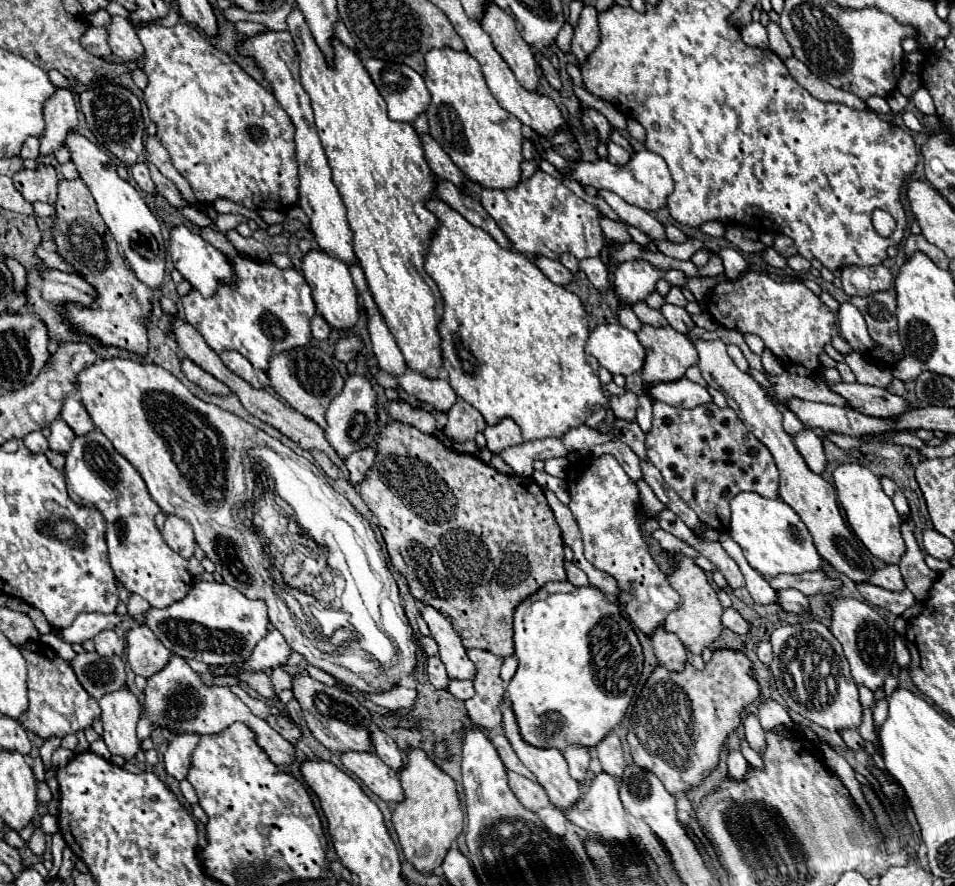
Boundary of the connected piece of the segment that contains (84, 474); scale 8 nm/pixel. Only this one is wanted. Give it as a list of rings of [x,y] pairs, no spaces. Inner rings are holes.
[[[98,429],[76,437],[66,453],[64,475],[68,489],[78,495],[86,507],[98,509],[104,515],[108,555],[116,579],[130,593],[144,597],[158,609],[182,601],[192,587],[192,579],[186,569],[188,561],[164,543],[154,525],[154,517],[160,513],[160,507],[150,497],[136,467],[112,447],[108,437]]]

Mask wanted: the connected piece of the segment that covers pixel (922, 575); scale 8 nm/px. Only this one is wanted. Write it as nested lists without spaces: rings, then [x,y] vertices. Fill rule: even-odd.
[[[912,515],[902,519],[900,533],[902,533],[904,543],[906,543],[906,553],[902,555],[902,559],[898,563],[900,571],[902,571],[902,577],[904,577],[904,583],[918,601],[926,601],[938,573],[928,569],[928,565],[924,561],[922,549],[916,543],[916,537],[914,537],[914,519],[912,519]]]

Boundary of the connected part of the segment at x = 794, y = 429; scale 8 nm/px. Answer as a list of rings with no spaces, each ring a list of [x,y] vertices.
[[[782,411],[784,413],[784,431],[788,433],[788,435],[796,435],[796,433],[800,433],[802,429],[804,429],[804,423],[792,413],[792,411]]]

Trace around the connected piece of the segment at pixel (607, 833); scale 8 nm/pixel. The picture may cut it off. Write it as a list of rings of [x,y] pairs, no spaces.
[[[598,773],[592,781],[592,785],[588,787],[586,795],[582,797],[582,801],[566,807],[566,809],[558,809],[568,821],[572,821],[574,825],[586,829],[590,835],[602,837],[604,841],[610,843],[628,843],[630,841],[630,829],[628,829],[628,819],[626,819],[626,811],[622,807],[622,801],[618,797],[618,781],[608,775],[608,773]]]

